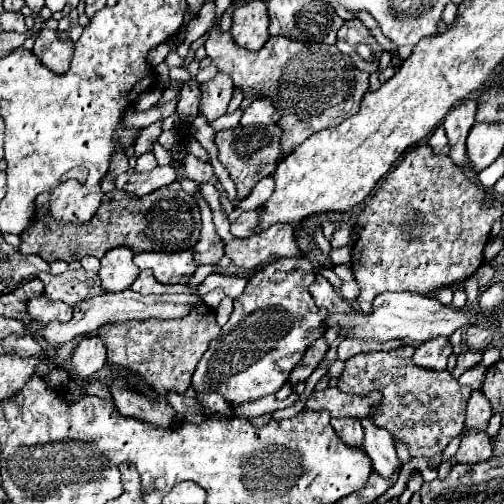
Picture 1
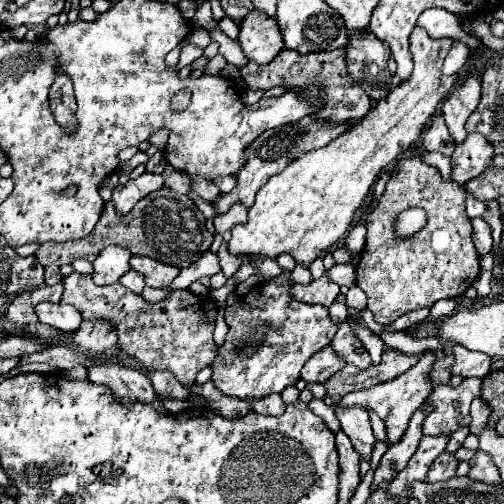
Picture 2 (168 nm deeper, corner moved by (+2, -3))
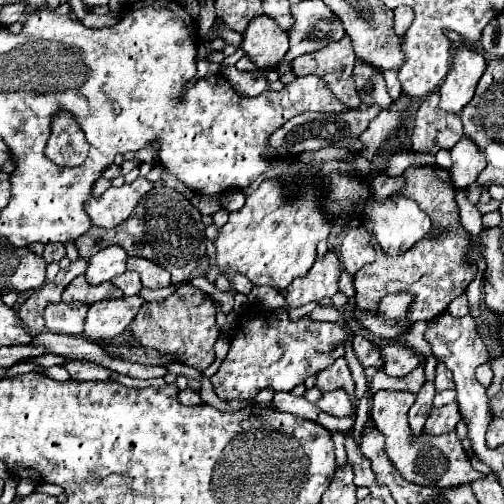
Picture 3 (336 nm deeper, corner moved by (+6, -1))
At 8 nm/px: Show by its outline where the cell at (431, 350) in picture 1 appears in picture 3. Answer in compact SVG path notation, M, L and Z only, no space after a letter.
M380 390L374 394L374 408L372 420L376 428L386 436L386 454L394 468L406 478L408 482L432 488L456 488L462 484L472 484L474 480L484 478L482 472L476 472L470 466L470 458L458 440L456 432L446 432L440 436L420 434L412 440L412 430L408 426L408 410L414 404L416 394L410 392L396 392L396 390Z

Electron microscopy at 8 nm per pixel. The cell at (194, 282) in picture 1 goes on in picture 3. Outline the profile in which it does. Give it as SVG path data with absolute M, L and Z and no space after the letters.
M128 296L128 298L118 298L118 300L104 300L104 302L94 302L88 310L84 334L92 342L104 344L118 334L126 330L126 326L134 320L142 306L142 298Z

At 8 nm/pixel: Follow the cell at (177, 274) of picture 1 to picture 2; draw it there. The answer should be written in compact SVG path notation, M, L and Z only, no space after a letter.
M132 256L130 258L130 266L134 270L142 272L146 276L146 284L152 286L152 288L166 288L166 286L170 286L170 282L180 272L180 268L176 268L176 266L168 266L168 264L162 264L158 260L144 258L144 256Z

